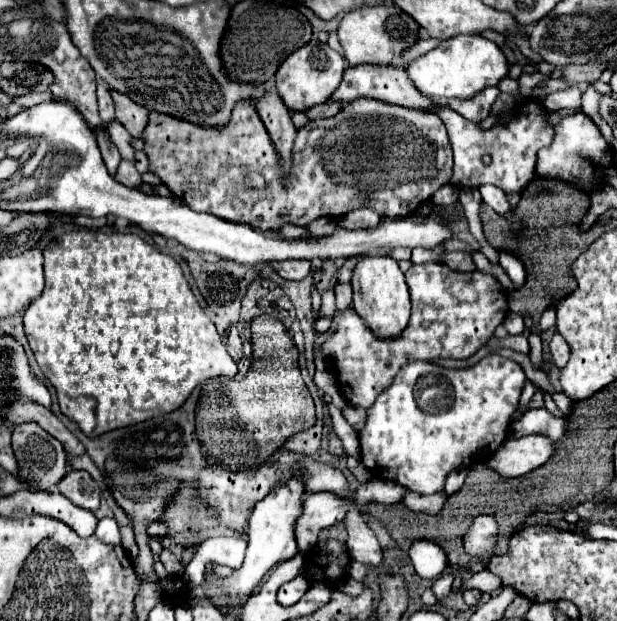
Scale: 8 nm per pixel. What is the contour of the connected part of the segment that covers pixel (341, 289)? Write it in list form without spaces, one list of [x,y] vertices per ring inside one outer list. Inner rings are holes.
[[[337,284],[334,288],[336,297],[336,308],[338,311],[345,310],[352,306],[352,286],[348,284]]]

